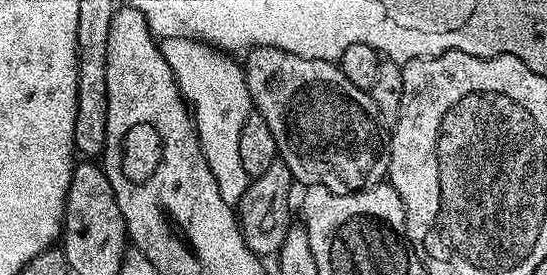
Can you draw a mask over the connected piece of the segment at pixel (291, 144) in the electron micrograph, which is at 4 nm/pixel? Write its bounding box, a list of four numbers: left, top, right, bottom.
[245,46,391,192]

